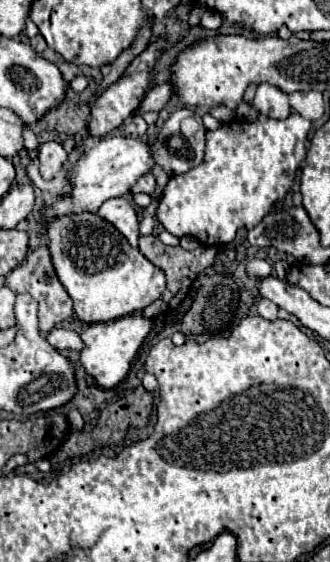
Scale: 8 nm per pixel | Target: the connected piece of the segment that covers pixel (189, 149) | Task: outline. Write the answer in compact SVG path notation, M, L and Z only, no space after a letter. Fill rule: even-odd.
M189 110L175 112L163 126L163 130L157 134L153 142L153 156L157 164L169 174L185 174L191 168L199 166L205 152L205 132L207 128L201 122L201 128L197 134L187 134L181 130L183 118L187 118Z

